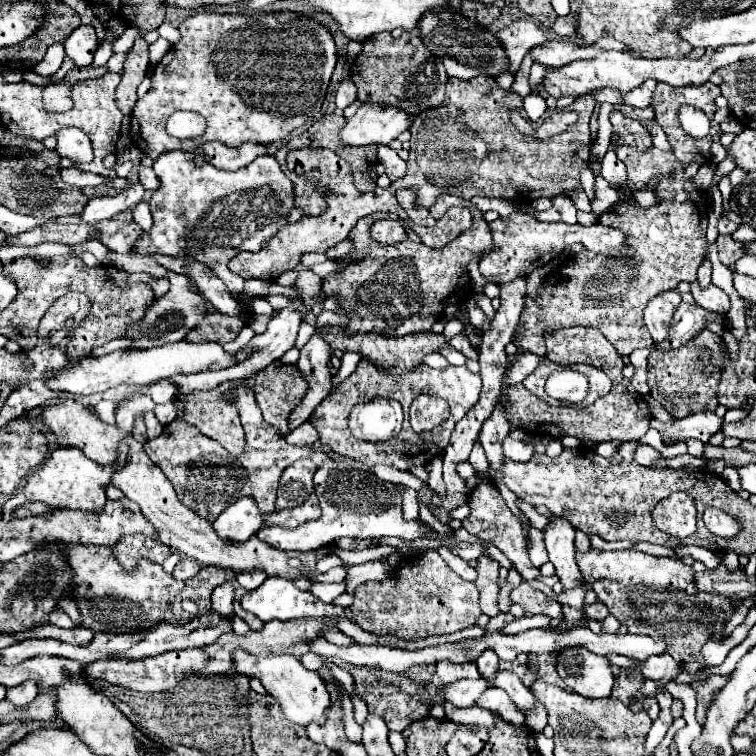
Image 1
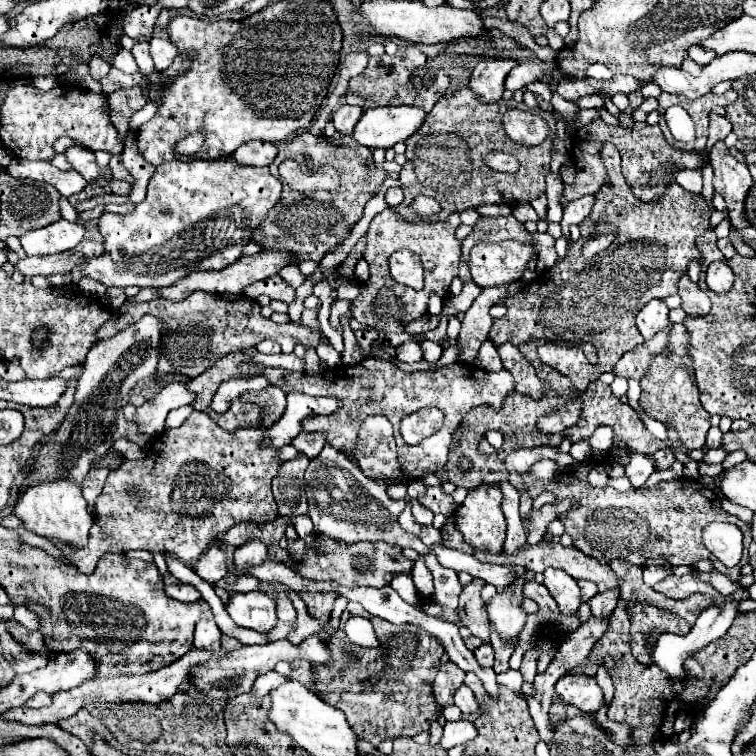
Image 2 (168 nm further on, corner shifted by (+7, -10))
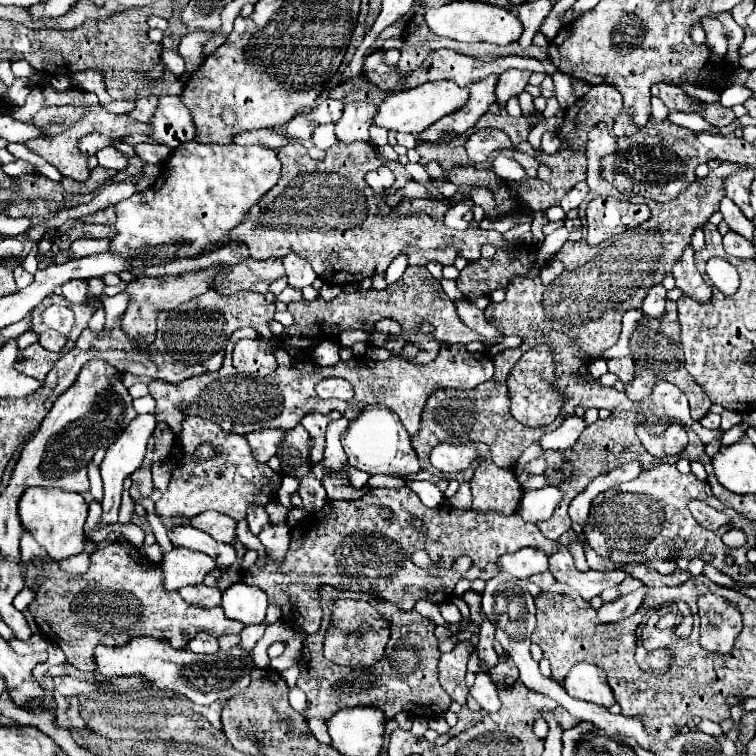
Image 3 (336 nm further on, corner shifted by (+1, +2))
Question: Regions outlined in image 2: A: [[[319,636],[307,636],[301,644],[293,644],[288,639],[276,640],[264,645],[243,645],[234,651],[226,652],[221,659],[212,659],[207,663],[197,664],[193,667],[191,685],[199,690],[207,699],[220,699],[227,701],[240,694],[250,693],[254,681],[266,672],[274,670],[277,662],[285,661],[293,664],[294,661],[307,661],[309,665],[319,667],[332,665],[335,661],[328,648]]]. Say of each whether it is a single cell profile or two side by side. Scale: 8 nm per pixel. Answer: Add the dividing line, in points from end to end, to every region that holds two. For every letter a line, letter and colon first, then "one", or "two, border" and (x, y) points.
A: one

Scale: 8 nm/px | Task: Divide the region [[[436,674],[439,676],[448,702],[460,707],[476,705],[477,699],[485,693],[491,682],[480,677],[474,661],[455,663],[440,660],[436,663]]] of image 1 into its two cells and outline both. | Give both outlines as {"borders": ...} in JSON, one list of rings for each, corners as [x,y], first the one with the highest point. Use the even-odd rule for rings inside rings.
{"borders":[[[[440,660],[436,663],[436,674],[442,684],[450,685],[461,679],[477,679],[480,677],[474,661],[455,663],[450,660]]],[[[485,678],[461,679],[452,682],[450,685],[444,685],[443,691],[447,696],[448,702],[460,707],[470,707],[476,705],[477,699],[485,693],[491,682]]]]}

